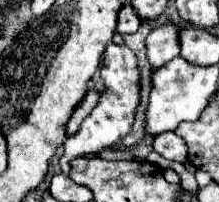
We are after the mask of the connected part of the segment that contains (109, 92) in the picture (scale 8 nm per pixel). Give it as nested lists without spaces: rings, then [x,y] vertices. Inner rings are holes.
[[[110,43],[104,51],[104,63],[102,63],[102,81],[104,81],[104,93],[100,95],[96,107],[92,113],[82,121],[78,133],[70,139],[64,141],[64,151],[62,151],[62,171],[68,175],[68,161],[76,159],[80,155],[92,155],[96,151],[108,149],[118,145],[134,125],[134,115],[140,103],[140,67],[134,51],[126,45],[114,45]]]

